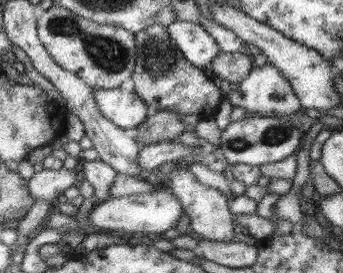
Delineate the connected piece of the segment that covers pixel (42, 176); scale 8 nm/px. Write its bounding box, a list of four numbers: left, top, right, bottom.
[27,169,78,200]

